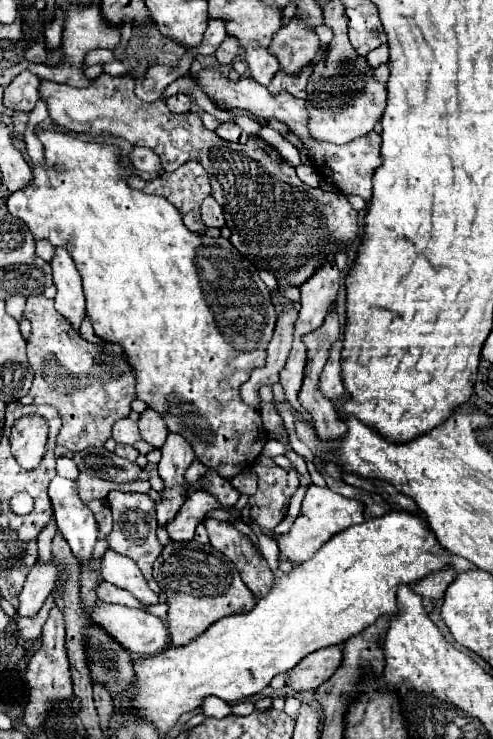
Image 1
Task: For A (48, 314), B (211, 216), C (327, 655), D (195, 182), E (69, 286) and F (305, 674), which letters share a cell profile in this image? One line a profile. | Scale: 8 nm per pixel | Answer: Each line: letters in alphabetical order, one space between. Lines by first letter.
A
B
C F
D
E

